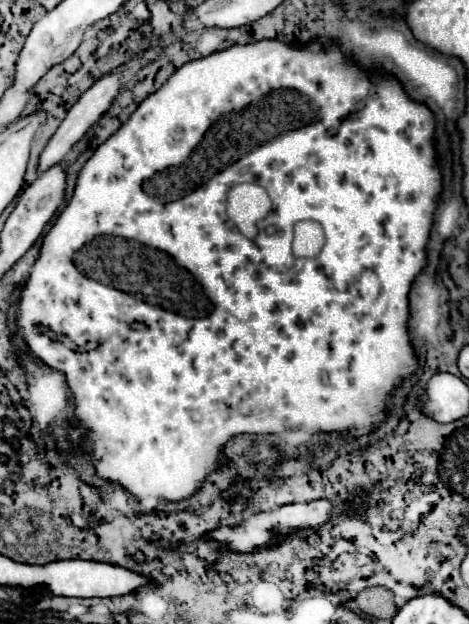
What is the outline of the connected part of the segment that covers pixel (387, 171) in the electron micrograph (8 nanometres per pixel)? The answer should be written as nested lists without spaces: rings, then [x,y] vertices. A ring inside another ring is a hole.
[[[258,40],[234,44],[226,50],[218,50],[206,58],[180,66],[160,90],[140,102],[128,122],[100,144],[92,158],[82,166],[72,200],[44,236],[40,254],[30,268],[28,282],[24,284],[18,300],[18,334],[26,340],[28,350],[34,352],[34,360],[66,376],[68,388],[74,396],[76,420],[66,424],[66,438],[72,450],[78,456],[92,456],[96,474],[122,486],[138,502],[146,496],[180,502],[194,496],[210,472],[222,468],[222,448],[238,434],[284,432],[284,426],[287,426],[289,430],[308,428],[310,434],[338,432],[344,440],[354,440],[376,432],[376,428],[380,428],[380,424],[390,416],[388,400],[394,390],[398,390],[404,380],[418,370],[418,356],[408,334],[408,294],[412,290],[412,282],[428,264],[426,244],[430,242],[434,210],[438,208],[442,194],[442,172],[436,164],[434,132],[434,112],[426,104],[412,100],[398,78],[384,74],[382,70],[364,68],[336,42],[310,40],[296,46],[282,40]],[[240,182],[254,182],[268,190],[274,202],[274,234],[266,234],[266,226],[260,226],[258,240],[248,240],[238,232],[234,222],[228,220],[224,206],[226,194]],[[300,220],[320,222],[326,234],[326,244],[314,258],[314,264],[306,264],[306,258],[294,258],[290,252],[292,226]],[[254,252],[258,252],[258,268],[254,270],[258,276],[250,276],[250,268],[254,268]]]

